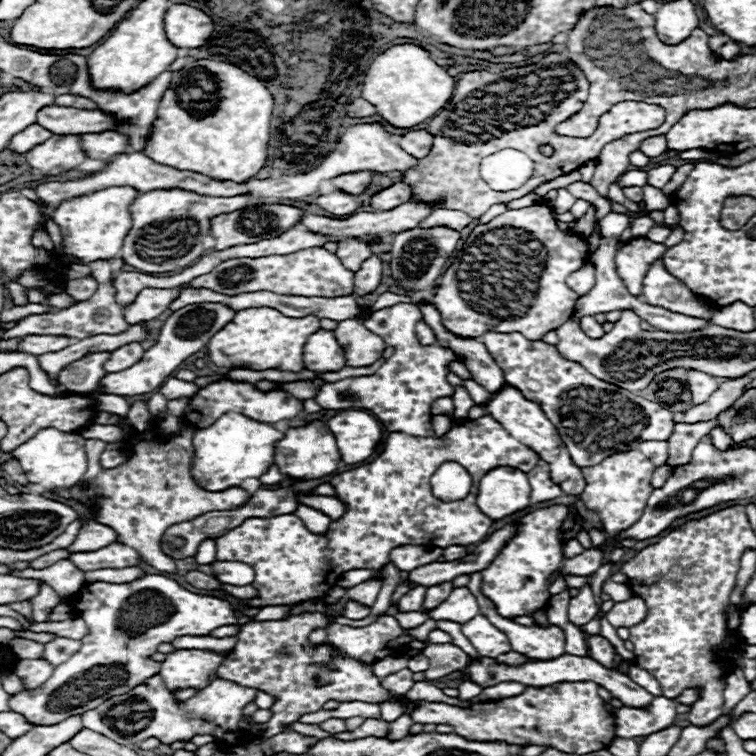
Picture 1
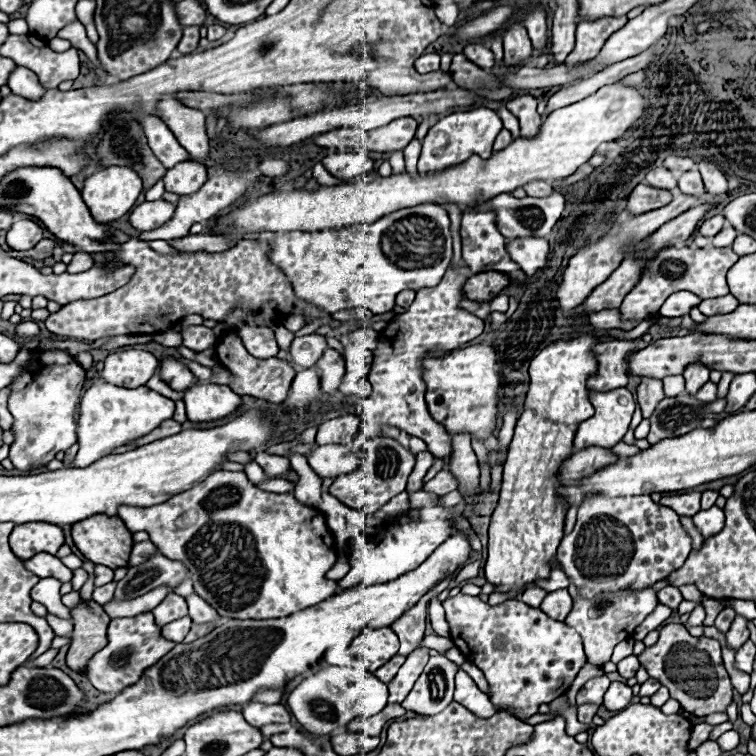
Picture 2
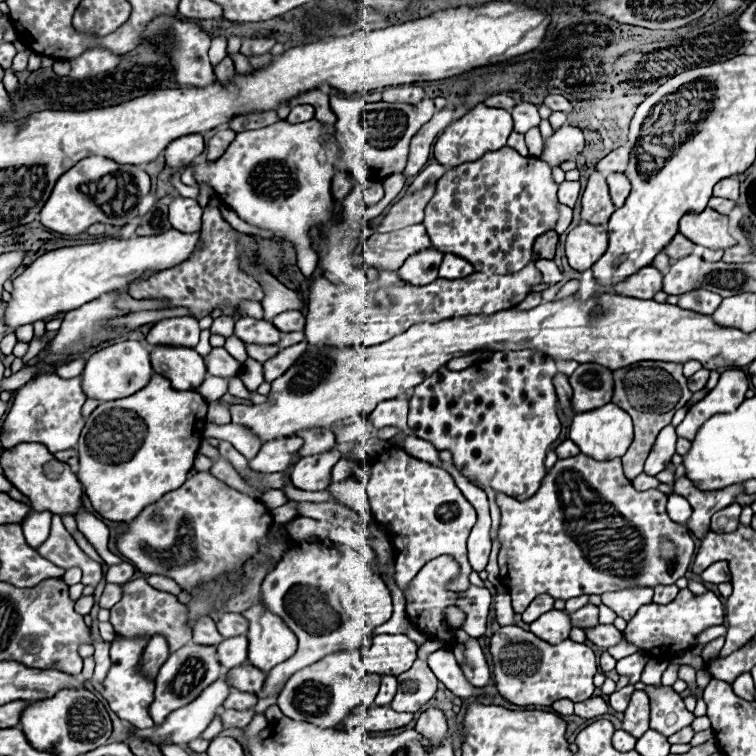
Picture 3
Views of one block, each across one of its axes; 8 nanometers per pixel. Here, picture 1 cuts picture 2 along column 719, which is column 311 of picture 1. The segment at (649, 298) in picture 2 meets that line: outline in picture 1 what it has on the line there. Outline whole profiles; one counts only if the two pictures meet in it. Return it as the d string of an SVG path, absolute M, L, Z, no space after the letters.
M320 246L306 248L302 252L286 254L286 256L262 256L262 258L234 258L222 262L210 274L194 278L190 284L194 288L214 288L214 292L226 292L228 296L236 296L238 292L282 292L288 296L346 296L352 292L354 272L348 270L340 258Z

